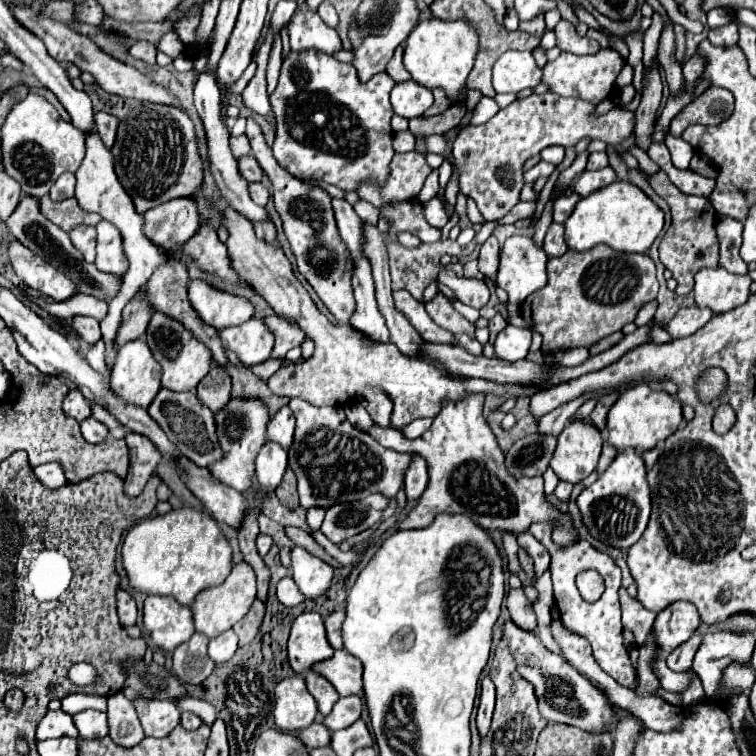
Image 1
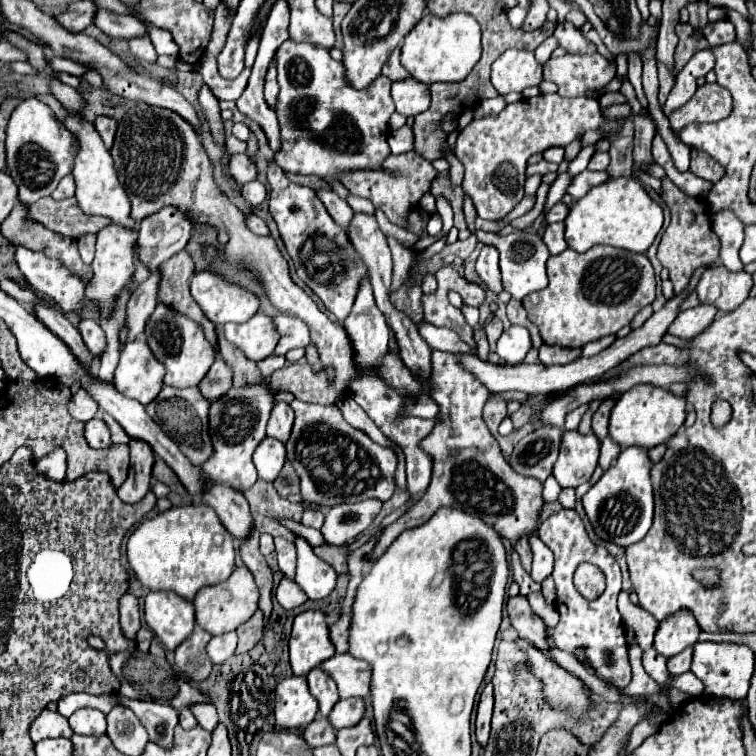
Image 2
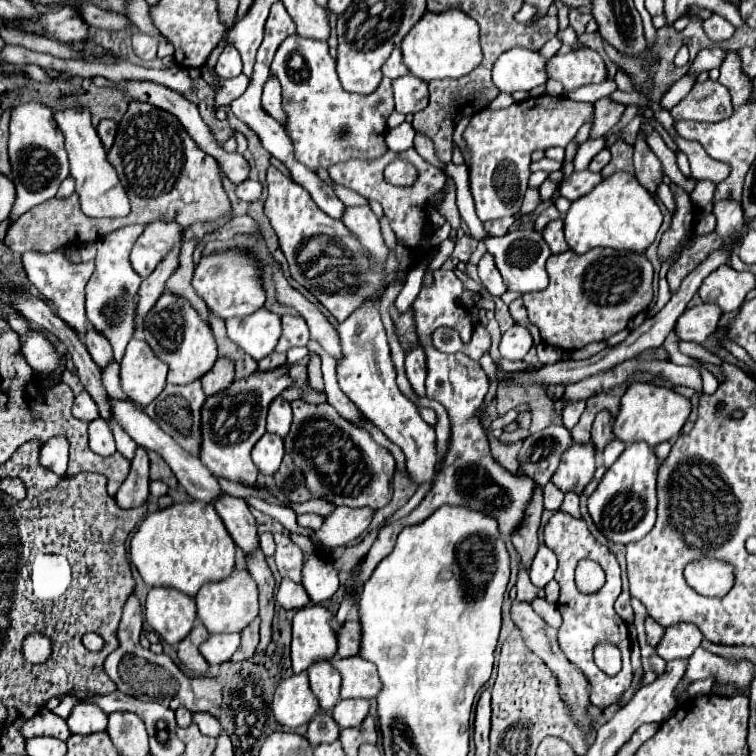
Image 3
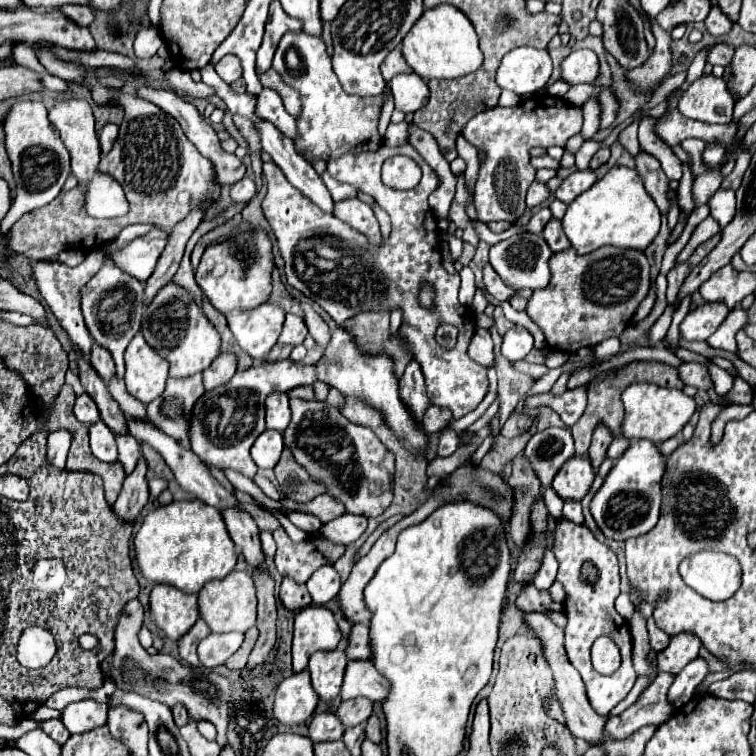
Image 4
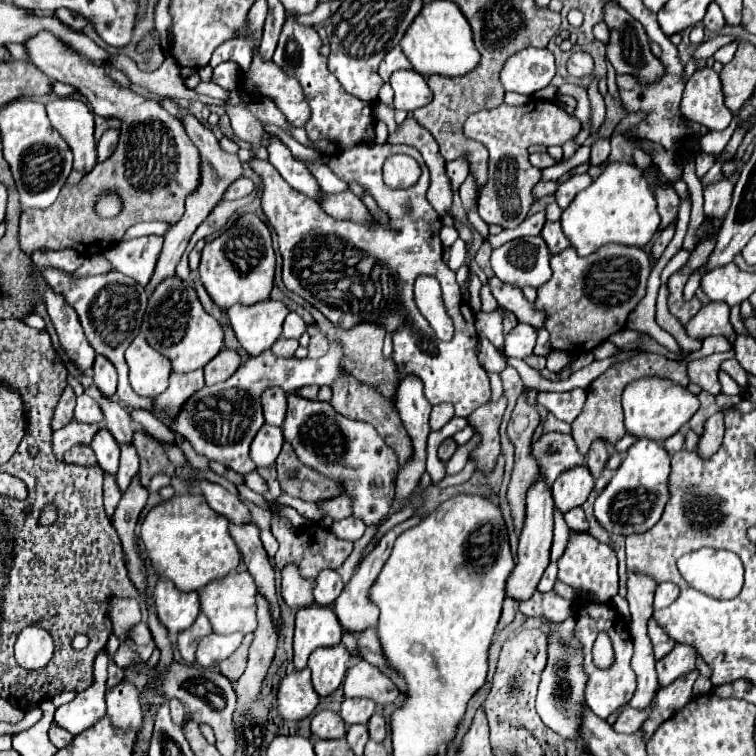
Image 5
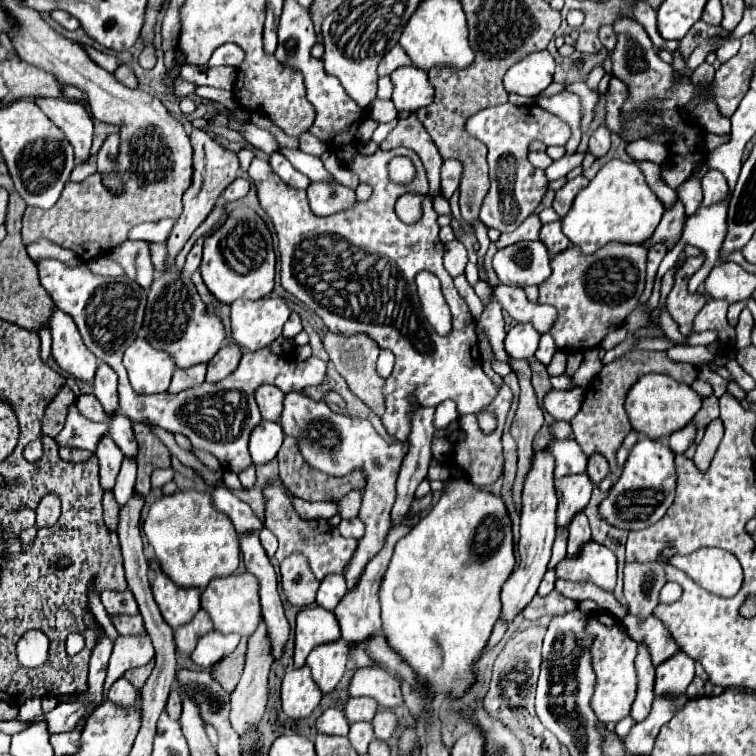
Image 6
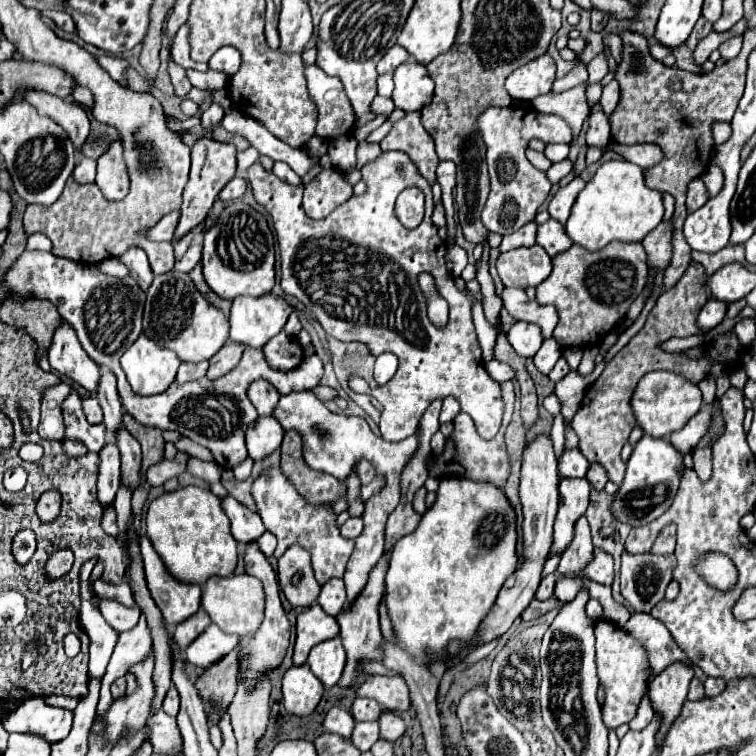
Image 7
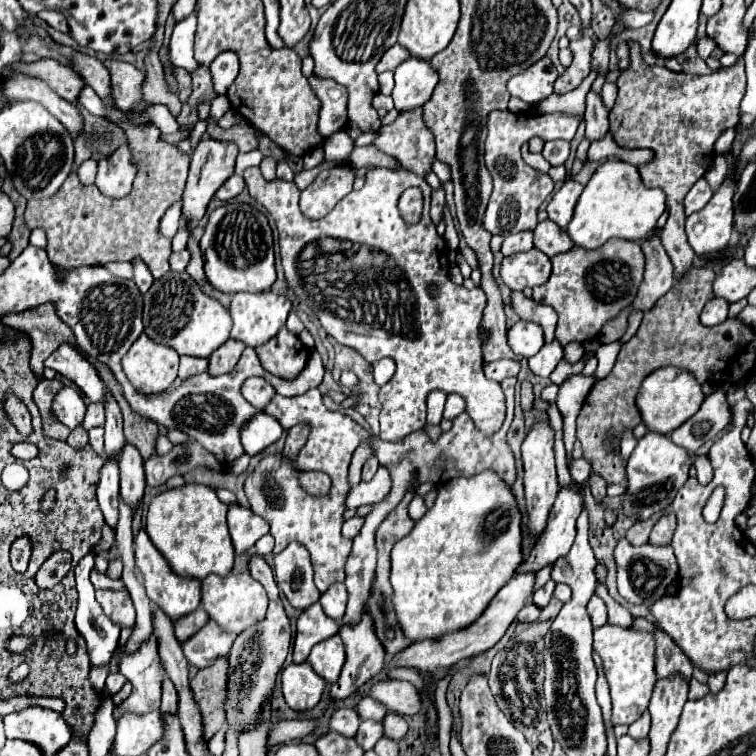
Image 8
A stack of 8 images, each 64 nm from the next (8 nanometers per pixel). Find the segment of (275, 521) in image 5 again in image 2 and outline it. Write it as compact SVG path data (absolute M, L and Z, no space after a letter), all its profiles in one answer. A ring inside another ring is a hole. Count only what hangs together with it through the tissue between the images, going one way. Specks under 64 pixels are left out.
M274 538L276 554L278 554L278 566L286 574L286 578L294 578L296 570L296 548L294 542L286 542L284 538Z

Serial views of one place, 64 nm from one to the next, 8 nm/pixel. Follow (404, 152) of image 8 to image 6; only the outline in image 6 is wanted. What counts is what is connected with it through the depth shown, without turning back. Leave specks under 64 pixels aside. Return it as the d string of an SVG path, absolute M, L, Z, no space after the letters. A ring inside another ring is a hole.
M416 114L410 118L404 118L396 124L396 128L386 136L386 140L380 144L382 150L406 146L412 148L424 162L424 168L428 172L428 182L430 182L430 192L428 196L434 200L436 196L442 196L442 186L440 186L440 168L442 168L442 158L436 150L436 144L432 142L430 134L424 130L424 126L416 120Z

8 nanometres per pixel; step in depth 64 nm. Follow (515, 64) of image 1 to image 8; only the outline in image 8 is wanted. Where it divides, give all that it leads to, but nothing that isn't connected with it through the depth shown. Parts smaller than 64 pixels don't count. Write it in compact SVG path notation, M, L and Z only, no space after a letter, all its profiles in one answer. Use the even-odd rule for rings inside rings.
M548 56L540 58L540 62L528 66L520 74L512 76L508 80L508 92L528 104L536 104L538 100L544 100L552 94L554 80L558 78L558 72Z

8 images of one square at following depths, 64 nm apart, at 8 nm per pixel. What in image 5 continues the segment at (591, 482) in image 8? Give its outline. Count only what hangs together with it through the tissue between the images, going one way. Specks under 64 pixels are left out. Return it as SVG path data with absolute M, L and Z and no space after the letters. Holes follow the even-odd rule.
M598 440L596 444L590 446L588 462L586 462L586 466L588 466L588 470L592 472L594 478L600 476L600 472L602 472L604 466L606 466L606 460L608 460L608 442Z

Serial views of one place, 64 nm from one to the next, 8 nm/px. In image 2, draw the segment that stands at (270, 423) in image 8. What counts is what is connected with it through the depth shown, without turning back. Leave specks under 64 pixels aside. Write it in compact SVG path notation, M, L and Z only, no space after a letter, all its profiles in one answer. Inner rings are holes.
M264 438L262 444L254 452L254 466L258 470L258 478L266 482L274 482L286 462L286 448L276 438Z

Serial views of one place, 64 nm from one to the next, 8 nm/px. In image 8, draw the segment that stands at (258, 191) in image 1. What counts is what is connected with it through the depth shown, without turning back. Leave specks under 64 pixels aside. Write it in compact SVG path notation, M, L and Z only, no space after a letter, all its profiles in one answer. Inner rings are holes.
M234 174L234 176L230 176L230 178L222 184L222 188L216 192L216 198L220 198L220 200L232 200L232 198L236 198L242 190L244 190L244 178L238 176L238 174Z

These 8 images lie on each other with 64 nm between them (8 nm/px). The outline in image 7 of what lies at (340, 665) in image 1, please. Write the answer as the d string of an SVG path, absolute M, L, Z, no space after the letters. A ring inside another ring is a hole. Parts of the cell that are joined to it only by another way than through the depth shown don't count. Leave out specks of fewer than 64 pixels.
M370 674L358 688L358 696L374 698L386 710L410 710L408 686L402 678Z

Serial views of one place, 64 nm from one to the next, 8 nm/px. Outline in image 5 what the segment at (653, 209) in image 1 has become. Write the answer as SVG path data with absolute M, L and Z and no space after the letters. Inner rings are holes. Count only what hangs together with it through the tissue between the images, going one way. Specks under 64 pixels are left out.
M612 162L606 170L582 190L562 212L562 230L580 256L596 252L604 244L624 244L644 248L660 226L656 200L642 176L642 170L628 162Z

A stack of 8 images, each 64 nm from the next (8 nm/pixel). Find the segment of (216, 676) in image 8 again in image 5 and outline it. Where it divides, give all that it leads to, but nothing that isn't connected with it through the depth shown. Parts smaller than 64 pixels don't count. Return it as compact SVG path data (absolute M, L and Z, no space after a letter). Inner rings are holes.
M254 632L246 634L244 636L244 642L240 644L240 648L230 658L226 658L224 662L220 662L220 672L230 682L236 682L240 678L240 674L244 672L244 668L246 668L246 656L248 656L248 646L252 644L252 638L254 638Z

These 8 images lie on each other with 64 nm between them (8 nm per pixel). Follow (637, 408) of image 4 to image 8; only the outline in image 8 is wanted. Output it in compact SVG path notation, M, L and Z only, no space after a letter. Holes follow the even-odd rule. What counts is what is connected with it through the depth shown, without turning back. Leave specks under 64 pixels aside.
M666 366L648 374L636 396L636 406L640 410L642 422L646 424L648 432L656 432L656 434L670 434L672 430L680 428L688 418L692 418L698 412L702 402L704 402L704 394L700 384L696 384L694 376L674 366Z

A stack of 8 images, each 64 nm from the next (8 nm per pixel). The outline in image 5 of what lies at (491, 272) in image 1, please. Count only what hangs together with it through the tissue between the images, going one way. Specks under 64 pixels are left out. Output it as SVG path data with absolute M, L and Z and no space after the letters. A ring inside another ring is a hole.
M496 276L488 278L488 286L490 286L494 298L498 300L498 304L504 306L504 308L508 308L508 310L512 310L518 316L520 322L526 322L526 324L530 324L534 328L542 326L544 314L538 312L538 310L534 310L534 306L524 298L524 294L522 294L520 288L508 286L508 284L500 282Z

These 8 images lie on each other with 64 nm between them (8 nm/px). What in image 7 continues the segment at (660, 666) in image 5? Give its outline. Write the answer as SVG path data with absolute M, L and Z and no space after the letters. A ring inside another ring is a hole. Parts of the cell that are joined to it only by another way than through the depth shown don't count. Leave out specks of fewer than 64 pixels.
M676 662L676 666L668 666L668 670L662 670L658 676L654 676L650 684L650 700L652 708L664 716L664 724L658 732L658 746L668 730L668 726L674 722L674 718L680 714L680 708L688 694L688 684L694 676L692 664L684 666L684 662Z

